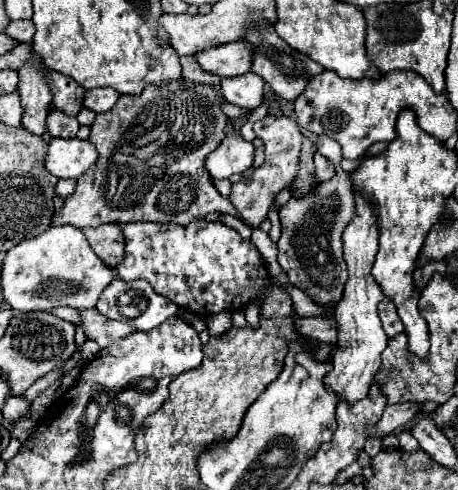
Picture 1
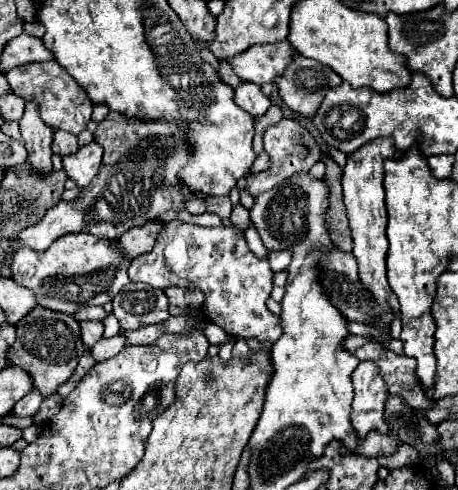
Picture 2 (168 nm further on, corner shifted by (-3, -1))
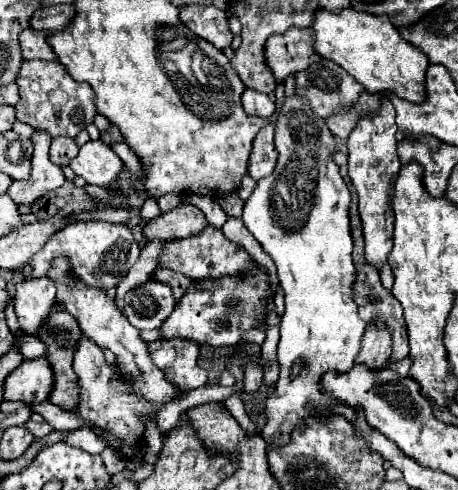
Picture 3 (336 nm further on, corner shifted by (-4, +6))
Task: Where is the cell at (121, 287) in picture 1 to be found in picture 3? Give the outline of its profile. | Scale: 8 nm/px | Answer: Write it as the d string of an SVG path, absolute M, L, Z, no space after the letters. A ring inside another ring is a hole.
M154 278L132 288L124 296L124 314L138 330L160 328L160 324L172 314L174 306L176 300L170 288Z

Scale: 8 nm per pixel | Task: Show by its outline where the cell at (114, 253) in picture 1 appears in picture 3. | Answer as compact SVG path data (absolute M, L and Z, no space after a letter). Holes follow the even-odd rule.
M178 206L174 210L164 212L162 216L150 220L142 228L142 236L146 242L150 240L174 240L186 238L200 232L206 226L206 216L196 206Z

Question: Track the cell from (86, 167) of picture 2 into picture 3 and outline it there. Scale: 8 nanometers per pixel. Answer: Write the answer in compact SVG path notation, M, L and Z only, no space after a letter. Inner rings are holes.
M90 140L80 148L78 156L70 160L70 168L88 184L106 188L118 178L124 164L110 146L100 140Z

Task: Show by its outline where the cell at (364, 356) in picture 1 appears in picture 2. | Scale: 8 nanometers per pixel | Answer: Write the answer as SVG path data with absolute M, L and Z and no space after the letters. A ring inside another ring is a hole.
M379 137L363 147L359 147L355 153L347 157L347 165L343 169L343 195L345 195L345 207L347 217L351 225L353 235L353 255L359 263L359 277L363 279L363 285L373 291L375 299L383 305L387 305L387 297L391 295L387 275L385 275L385 255L387 255L387 213L385 213L385 189L383 189L383 161L393 159L395 155L395 143L391 137Z

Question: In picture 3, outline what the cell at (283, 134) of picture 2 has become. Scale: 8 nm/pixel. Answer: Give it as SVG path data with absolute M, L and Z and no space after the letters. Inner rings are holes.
M270 122L254 138L252 156L250 156L250 162L248 162L248 174L256 182L264 176L270 176L276 168L278 156L276 156L276 146L274 146L274 128L276 128L276 124Z

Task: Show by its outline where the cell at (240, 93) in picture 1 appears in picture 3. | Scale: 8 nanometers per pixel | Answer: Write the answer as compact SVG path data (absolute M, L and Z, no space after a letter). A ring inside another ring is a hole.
M246 88L242 92L242 106L248 114L256 114L256 116L272 116L274 112L274 102L262 92L256 92L252 88Z

